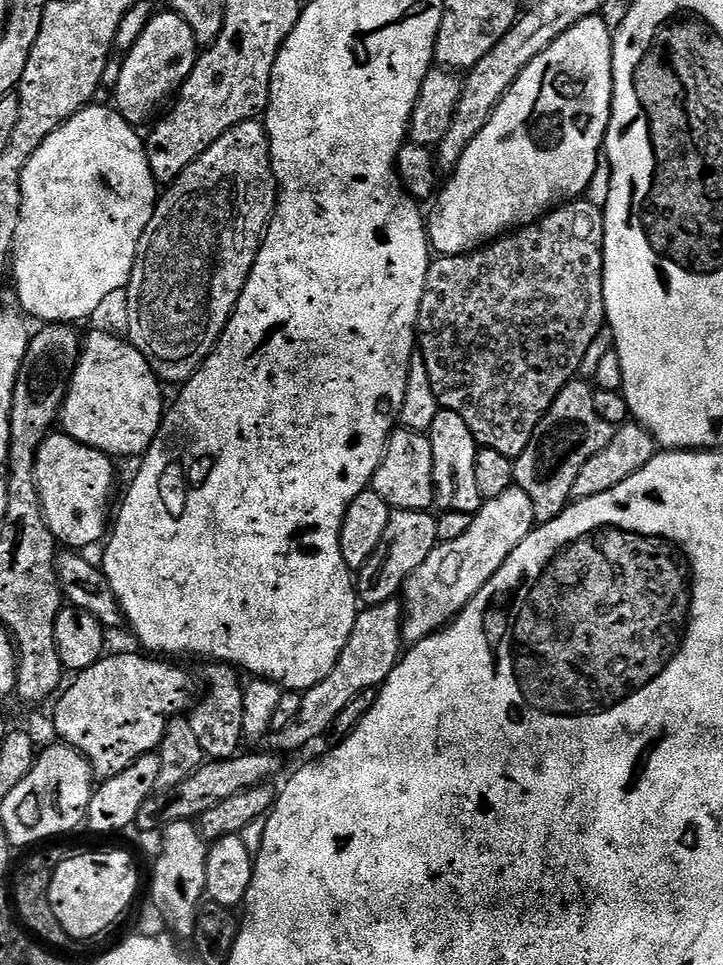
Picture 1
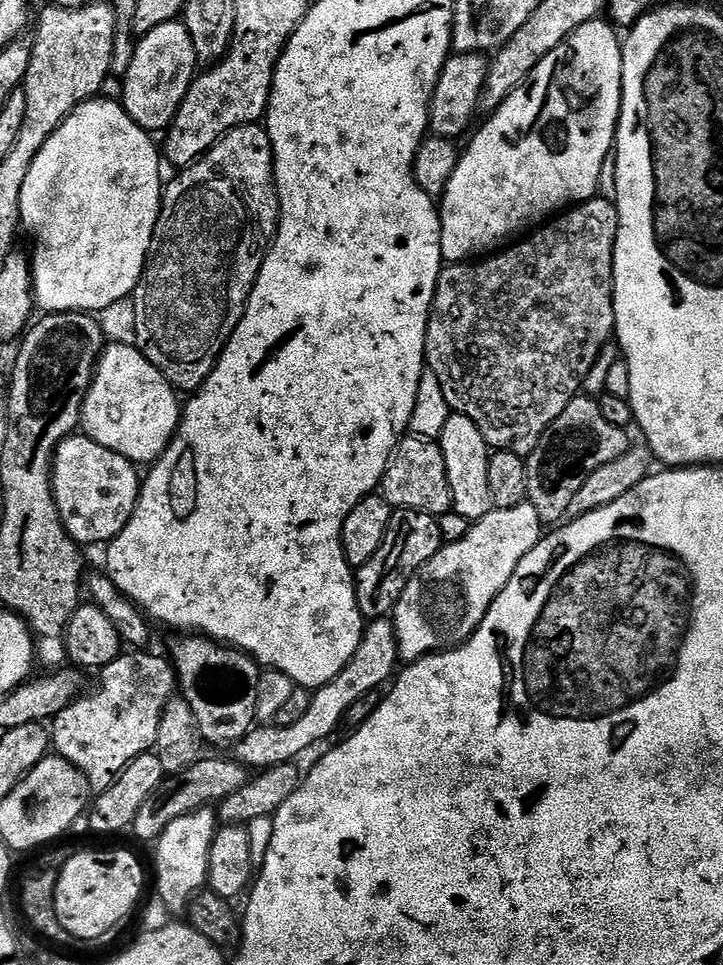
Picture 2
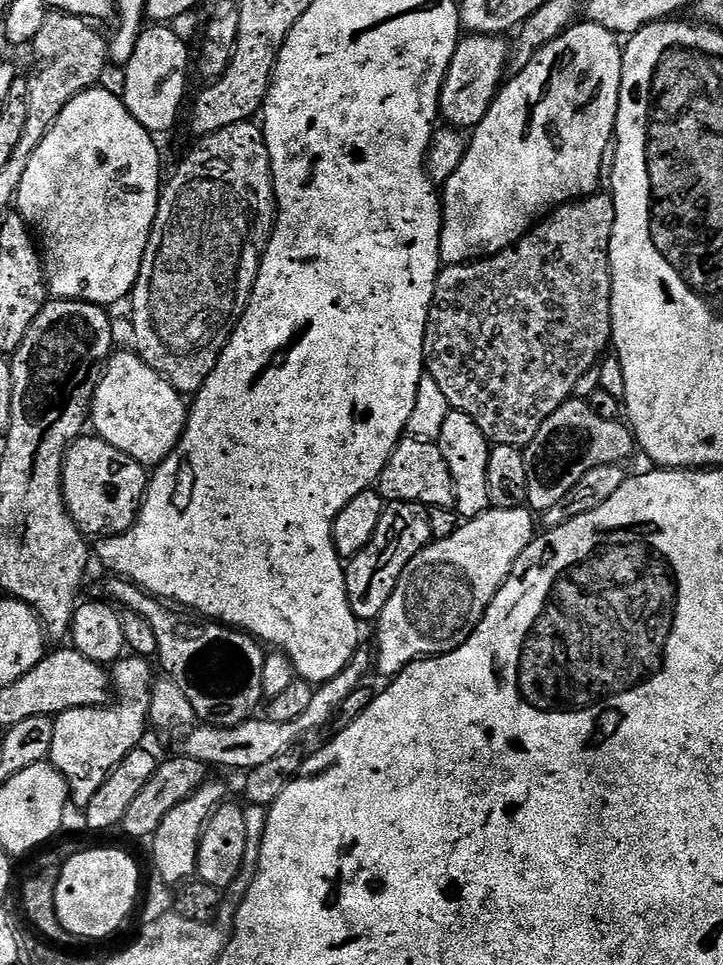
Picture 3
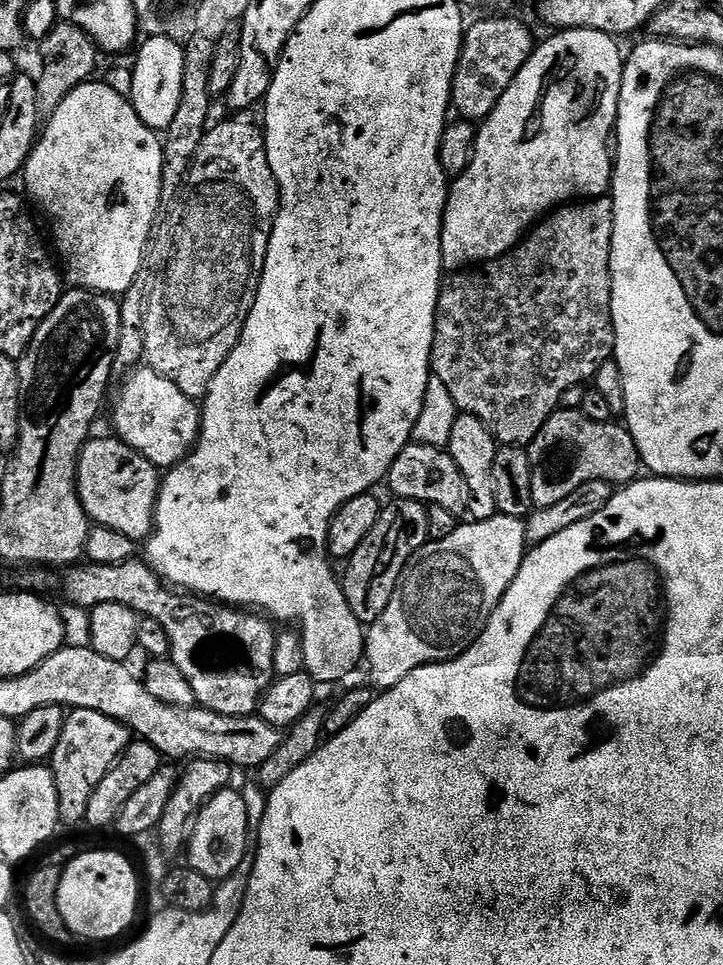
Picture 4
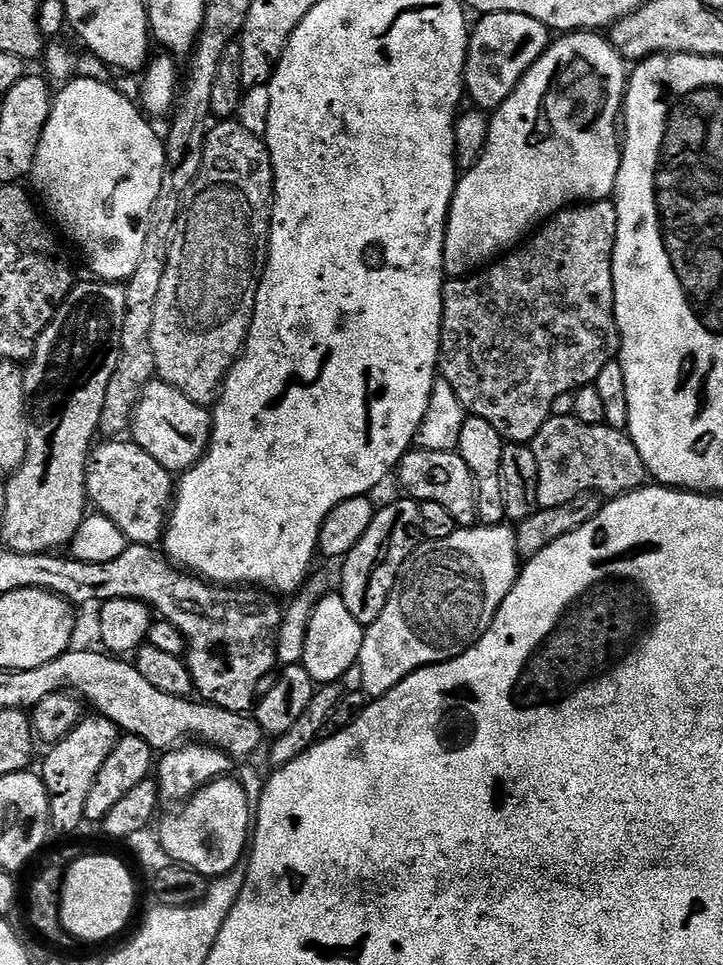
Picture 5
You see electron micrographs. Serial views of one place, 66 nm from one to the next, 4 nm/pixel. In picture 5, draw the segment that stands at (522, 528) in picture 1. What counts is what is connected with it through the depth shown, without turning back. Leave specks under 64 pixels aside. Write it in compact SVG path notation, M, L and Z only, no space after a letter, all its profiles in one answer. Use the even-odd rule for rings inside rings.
M460 526L457 527L454 534L450 534L450 538L424 540L419 548L414 549L408 561L402 566L400 576L396 579L396 585L386 602L386 606L382 610L382 614L378 614L378 618L373 624L367 625L358 661L358 673L360 672L359 687L363 692L369 698L385 696L391 688L398 686L398 682L402 682L407 676L414 674L420 668L429 668L432 664L441 664L447 660L452 660L456 656L461 656L467 648L474 647L486 634L486 630L494 622L494 618L506 598L506 594L510 594L510 590L516 584L516 577L518 575L518 563L516 564L516 560L518 561L516 533L511 527L508 528L508 526Z

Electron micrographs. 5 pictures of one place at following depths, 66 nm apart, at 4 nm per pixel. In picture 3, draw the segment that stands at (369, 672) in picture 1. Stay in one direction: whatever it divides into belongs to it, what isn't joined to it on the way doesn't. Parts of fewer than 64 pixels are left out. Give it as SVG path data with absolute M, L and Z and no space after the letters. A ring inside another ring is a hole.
M367 647L357 648L352 660L340 671L332 680L327 680L325 684L319 685L313 691L310 698L310 710L302 714L302 718L294 718L294 722L270 722L267 718L253 718L243 720L238 726L229 728L219 728L213 724L201 723L183 737L183 755L190 758L198 758L198 762L220 768L241 768L247 770L254 766L263 766L265 762L270 762L270 758L278 758L278 754L291 752L297 747L296 743L303 738L307 732L315 733L327 724L329 718L350 698L352 691L361 687L364 675L368 671L373 671L374 656Z

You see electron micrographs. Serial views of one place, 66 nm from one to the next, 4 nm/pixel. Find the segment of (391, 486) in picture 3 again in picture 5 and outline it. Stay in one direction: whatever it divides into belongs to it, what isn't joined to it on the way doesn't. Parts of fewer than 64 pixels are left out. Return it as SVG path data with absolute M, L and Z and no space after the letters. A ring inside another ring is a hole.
M416 448L404 453L398 465L398 476L400 472L400 484L405 488L411 499L419 502L429 500L446 506L450 514L454 514L457 525L472 526L477 523L476 514L476 483L470 472L470 466L460 457L459 452L453 450L443 452L442 450L426 450Z

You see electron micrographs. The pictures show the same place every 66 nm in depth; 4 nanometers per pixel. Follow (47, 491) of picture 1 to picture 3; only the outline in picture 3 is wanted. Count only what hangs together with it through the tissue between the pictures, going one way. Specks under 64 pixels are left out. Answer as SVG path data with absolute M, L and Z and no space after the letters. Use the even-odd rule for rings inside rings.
M95 434L81 435L64 455L62 490L66 510L85 537L122 536L136 521L140 505L144 503L144 493L148 491L149 479L149 469L130 458L130 454L114 450L110 442Z

